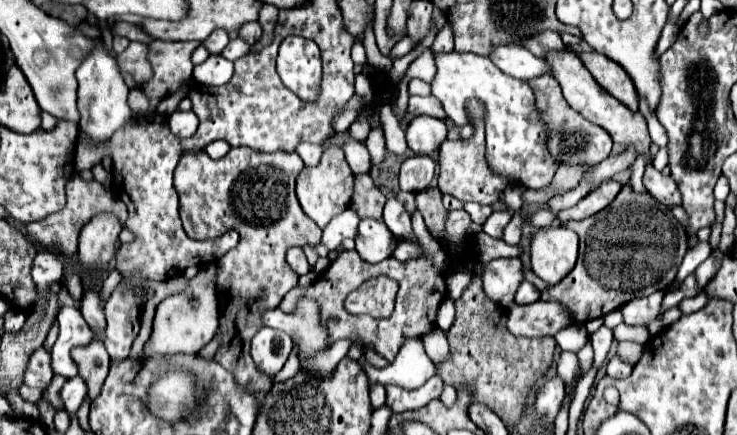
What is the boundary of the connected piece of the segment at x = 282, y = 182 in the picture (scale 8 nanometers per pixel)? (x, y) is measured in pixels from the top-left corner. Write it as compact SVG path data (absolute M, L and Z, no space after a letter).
M240 146L240 148L232 148L220 160L212 160L204 150L184 152L174 172L174 186L180 196L180 218L190 238L194 240L216 238L222 236L226 230L236 230L240 234L238 246L232 248L232 252L224 254L222 260L218 262L216 294L220 300L220 344L214 360L222 364L228 372L234 372L234 380L250 394L254 394L258 408L262 406L264 394L272 388L272 380L254 366L250 358L250 340L264 326L260 320L262 314L266 310L274 310L284 298L284 294L298 284L298 274L286 262L286 250L292 246L306 246L306 244L316 246L320 244L320 236L322 236L322 230L314 224L314 220L310 220L302 212L294 192L296 176L298 172L302 172L302 168L304 162L296 152L264 154Z

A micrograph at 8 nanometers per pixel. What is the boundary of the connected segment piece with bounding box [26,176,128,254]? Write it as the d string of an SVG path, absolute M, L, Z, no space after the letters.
M74 176L68 184L66 184L66 206L62 208L62 212L54 212L50 216L46 216L44 220L38 222L30 222L26 226L28 236L36 242L40 242L44 248L58 248L64 250L68 254L74 254L78 248L78 234L82 230L82 226L98 212L114 212L118 214L121 224L125 224L128 217L126 205L111 192L104 190L104 186L96 180L92 182L84 182L80 176Z

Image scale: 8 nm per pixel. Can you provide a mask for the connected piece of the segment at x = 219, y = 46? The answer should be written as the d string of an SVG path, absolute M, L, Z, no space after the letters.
M214 30L208 40L202 44L210 54L220 54L228 44L228 34L224 30Z

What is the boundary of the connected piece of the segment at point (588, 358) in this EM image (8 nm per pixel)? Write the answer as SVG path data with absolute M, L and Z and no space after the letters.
M588 341L582 350L578 352L578 358L580 358L580 368L582 368L582 374L588 372L588 368L592 366L593 363L593 349L590 341Z

